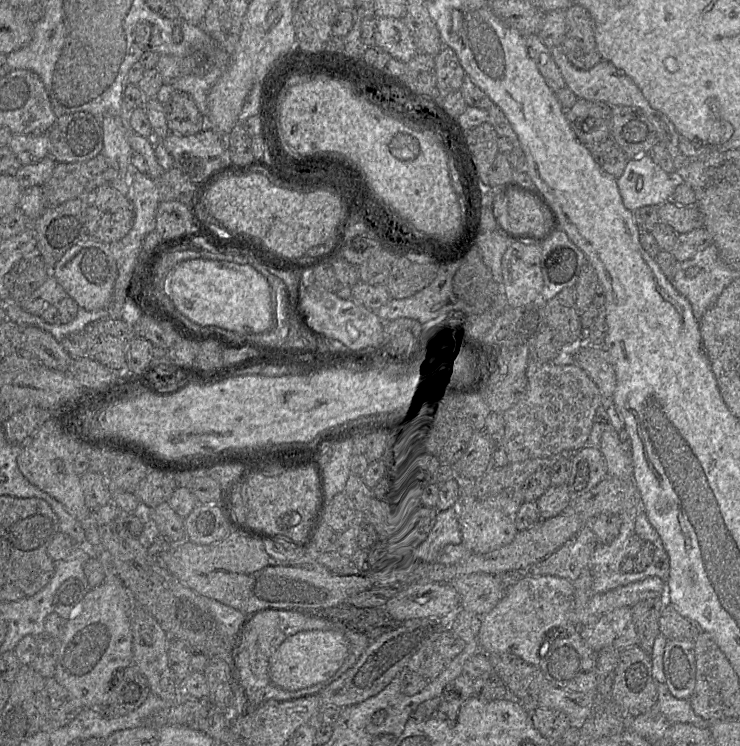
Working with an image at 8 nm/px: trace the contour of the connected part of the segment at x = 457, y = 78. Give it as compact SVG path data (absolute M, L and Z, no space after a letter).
M450 47L442 49L434 56L437 88L441 95L458 91L465 78L465 71Z

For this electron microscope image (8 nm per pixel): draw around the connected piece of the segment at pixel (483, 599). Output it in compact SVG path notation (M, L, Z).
M486 573L463 575L450 584L459 595L460 609L480 617L490 612L506 592L497 576Z

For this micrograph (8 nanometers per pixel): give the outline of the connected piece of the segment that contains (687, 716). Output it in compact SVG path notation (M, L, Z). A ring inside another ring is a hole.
M665 683L657 684L657 709L670 724L688 723L699 728L708 728L710 722L696 715L689 700L675 698Z

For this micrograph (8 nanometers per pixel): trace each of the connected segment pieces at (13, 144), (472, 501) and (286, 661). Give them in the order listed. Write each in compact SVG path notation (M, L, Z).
M48 133L13 134L8 145L22 165L33 164L50 156Z
M462 491L458 501L451 507L459 522L462 544L474 554L488 553L509 544L518 532L516 514L521 504L508 495L477 499L474 495L464 495Z
M336 629L300 631L289 636L271 656L271 681L288 691L309 688L335 675L344 664L348 651L348 633Z

